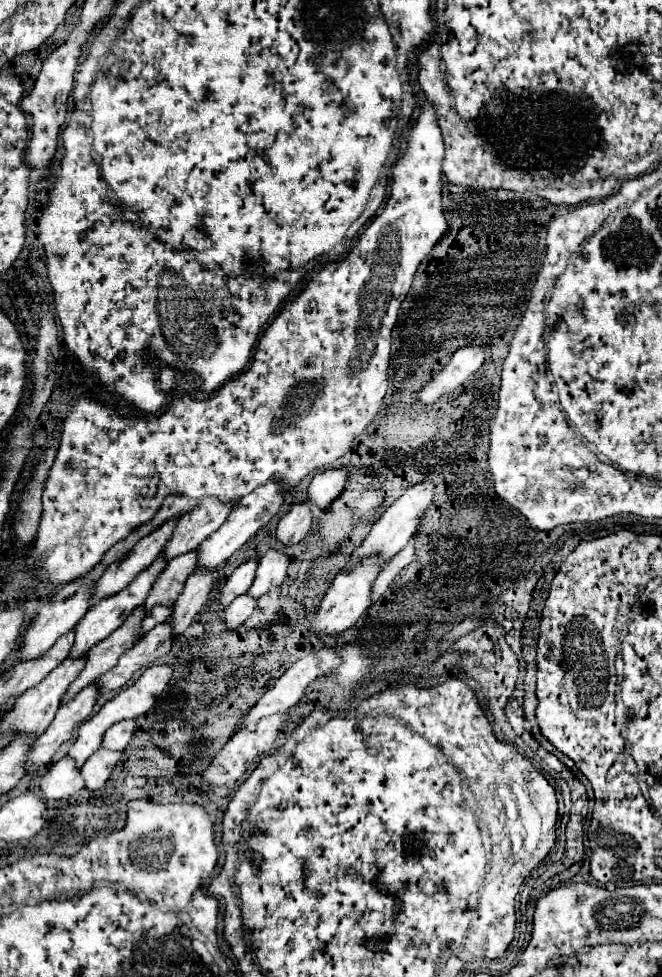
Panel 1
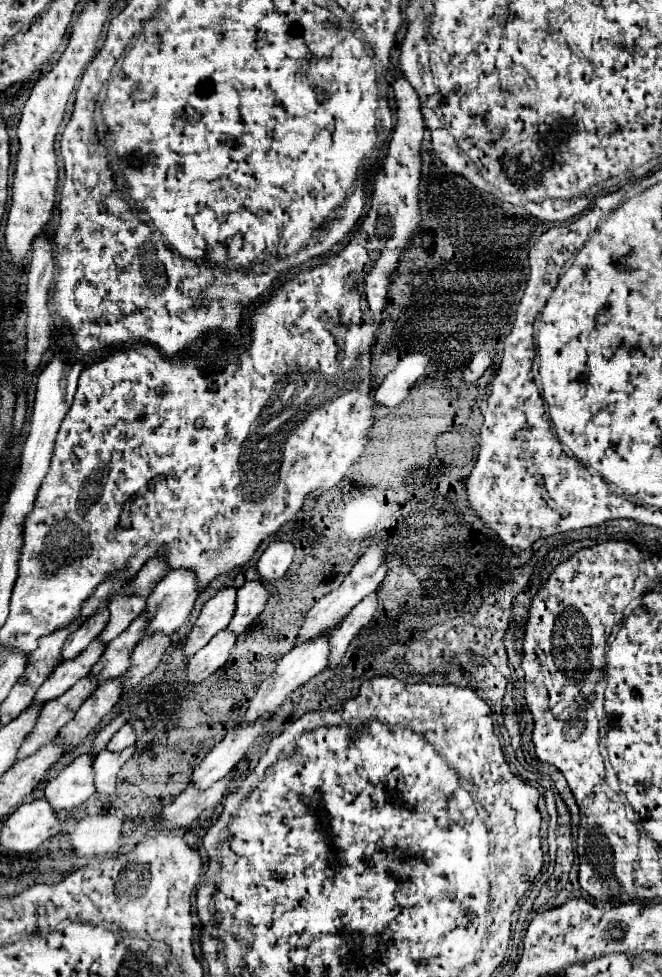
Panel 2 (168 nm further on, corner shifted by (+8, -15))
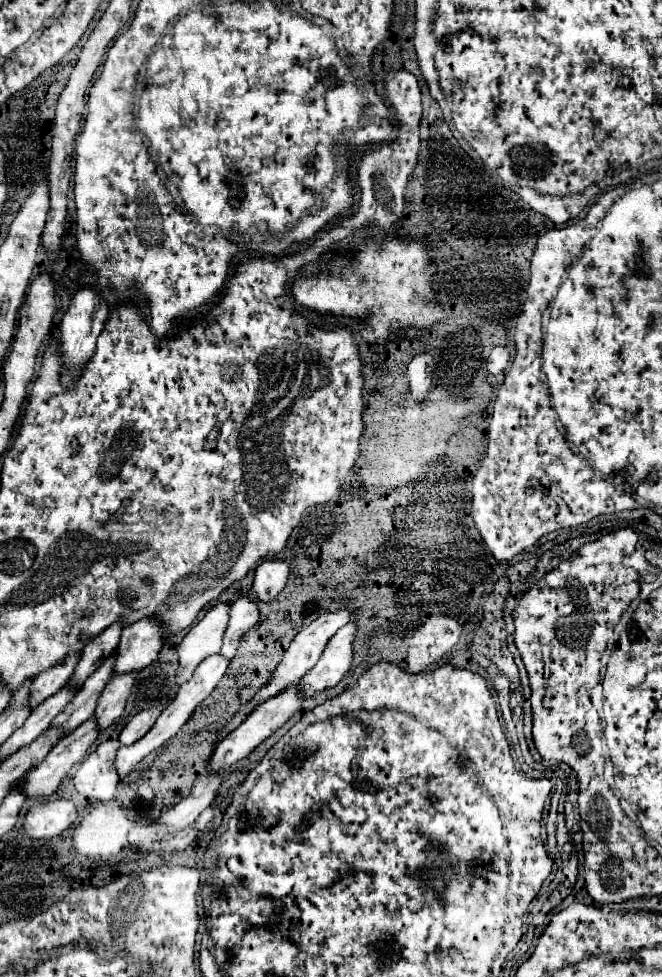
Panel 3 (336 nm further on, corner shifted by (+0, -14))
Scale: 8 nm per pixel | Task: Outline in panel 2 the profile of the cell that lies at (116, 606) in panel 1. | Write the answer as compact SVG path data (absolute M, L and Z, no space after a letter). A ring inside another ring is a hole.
M96 638L92 642L92 646L88 646L84 652L80 652L80 656L76 656L72 660L64 660L50 674L50 678L40 686L34 700L36 702L48 702L48 700L54 700L56 696L64 694L68 688L72 688L76 680L80 680L82 676L86 676L92 670L92 664L96 664L96 660L104 652L104 646L106 644L100 642L100 638Z

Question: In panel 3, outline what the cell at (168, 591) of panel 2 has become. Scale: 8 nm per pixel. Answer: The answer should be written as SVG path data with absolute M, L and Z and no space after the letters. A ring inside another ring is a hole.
M152 617L126 627L116 647L114 675L142 671L158 657L162 647L164 637L160 633L160 623L154 621Z

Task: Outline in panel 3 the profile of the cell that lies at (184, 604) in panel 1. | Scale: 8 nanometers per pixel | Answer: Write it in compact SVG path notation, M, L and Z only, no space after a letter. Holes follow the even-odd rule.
M138 673L132 675L116 675L108 681L108 685L104 687L96 711L94 711L94 719L96 719L96 729L104 731L108 729L124 711L126 705L126 697L130 695L130 689L136 681Z

